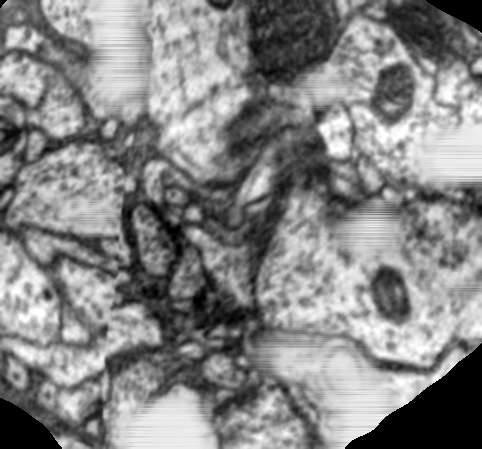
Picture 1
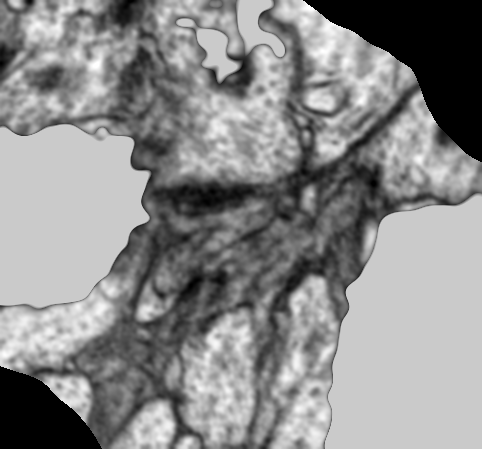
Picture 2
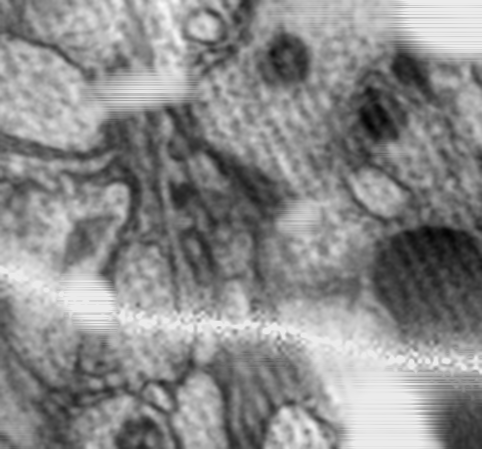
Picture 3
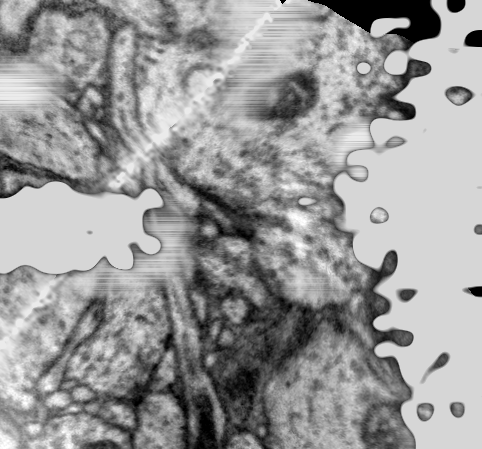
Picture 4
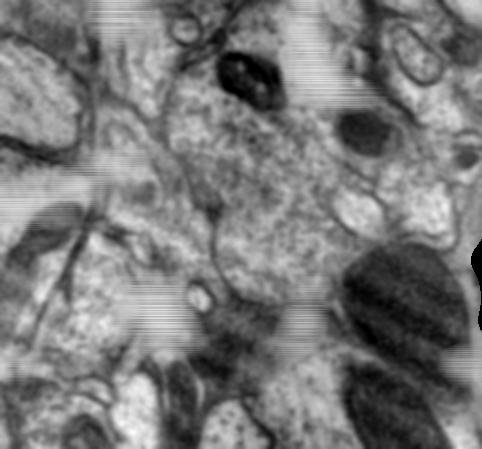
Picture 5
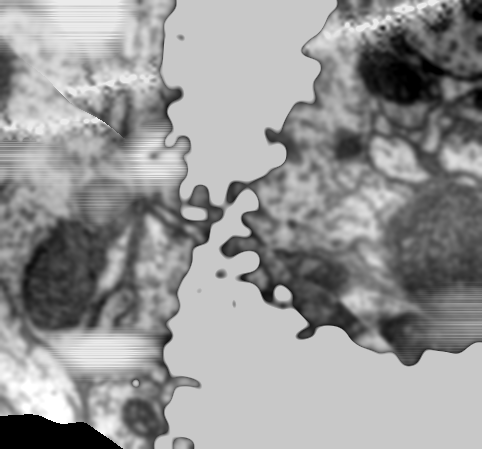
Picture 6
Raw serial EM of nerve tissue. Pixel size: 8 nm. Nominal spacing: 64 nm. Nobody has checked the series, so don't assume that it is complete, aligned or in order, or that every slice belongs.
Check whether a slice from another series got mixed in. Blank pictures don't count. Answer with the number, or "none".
none

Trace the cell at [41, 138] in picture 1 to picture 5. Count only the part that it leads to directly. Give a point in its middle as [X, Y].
[102, 390]

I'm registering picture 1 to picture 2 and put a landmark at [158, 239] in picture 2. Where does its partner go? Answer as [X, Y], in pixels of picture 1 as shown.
[223, 188]

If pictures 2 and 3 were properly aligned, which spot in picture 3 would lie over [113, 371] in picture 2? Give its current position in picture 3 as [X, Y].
[264, 381]

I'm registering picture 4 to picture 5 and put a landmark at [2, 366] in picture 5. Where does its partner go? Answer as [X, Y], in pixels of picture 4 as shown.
[23, 396]

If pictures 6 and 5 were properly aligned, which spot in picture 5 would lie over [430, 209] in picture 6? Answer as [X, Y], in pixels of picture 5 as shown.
[394, 269]

